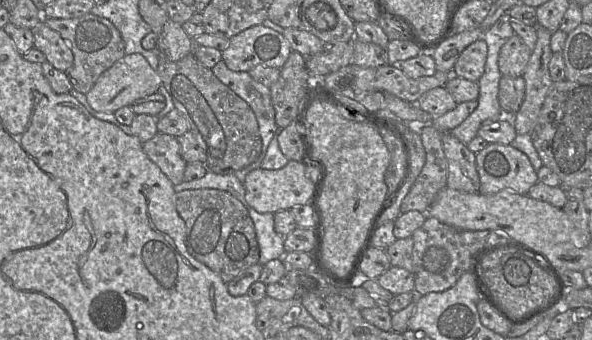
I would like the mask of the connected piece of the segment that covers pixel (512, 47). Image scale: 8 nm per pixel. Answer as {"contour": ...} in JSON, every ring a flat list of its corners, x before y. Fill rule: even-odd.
{"contour":[[513,35,501,47,498,67,502,76,522,76,529,62,532,50,517,35]]}

